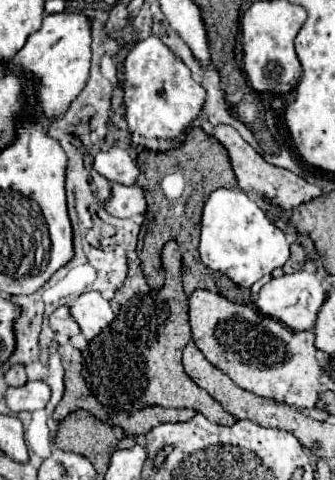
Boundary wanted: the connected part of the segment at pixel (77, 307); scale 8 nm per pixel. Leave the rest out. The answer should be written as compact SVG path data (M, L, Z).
M98 291L82 293L76 301L72 301L70 313L86 339L94 339L114 319L108 301Z

